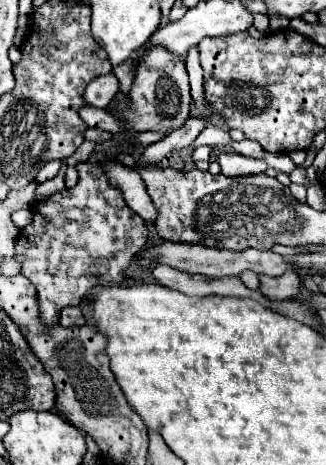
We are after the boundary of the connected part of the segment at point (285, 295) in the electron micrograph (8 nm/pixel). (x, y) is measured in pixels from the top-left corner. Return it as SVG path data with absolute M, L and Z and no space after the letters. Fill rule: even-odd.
M285 272L279 278L271 278L271 276L259 276L261 282L261 292L265 298L269 300L291 300L299 294L301 290L301 280L297 272Z

